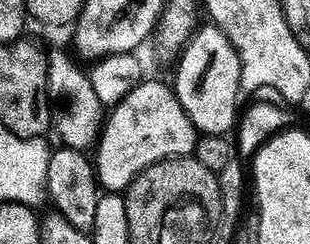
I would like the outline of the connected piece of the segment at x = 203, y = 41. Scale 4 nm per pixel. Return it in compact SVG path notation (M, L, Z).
M211 23L201 24L193 33L191 41L184 46L176 63L176 81L174 80L176 98L178 103L182 103L182 111L186 111L186 115L192 121L195 129L201 134L231 134L238 121L236 104L240 101L242 90L240 87L240 60L230 43L230 39L226 39L226 35L217 25Z

